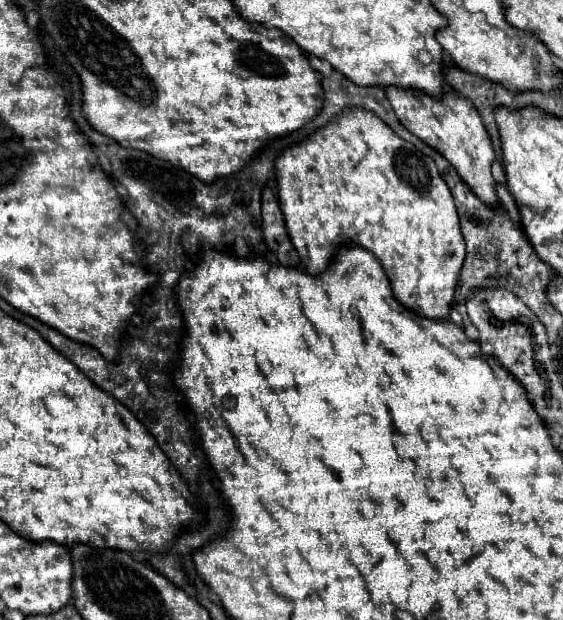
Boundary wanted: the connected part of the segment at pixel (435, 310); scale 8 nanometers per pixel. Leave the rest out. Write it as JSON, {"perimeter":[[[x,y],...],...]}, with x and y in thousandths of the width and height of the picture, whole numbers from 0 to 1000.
{"perimeter":[[[618,177],[618,184],[600,184],[590,197],[583,197],[579,203],[547,216],[536,229],[504,239],[504,245],[497,252],[490,252],[490,258],[487,258],[487,274],[490,274],[494,329],[497,329],[497,339],[501,339],[504,355],[508,355],[508,371],[515,377],[515,387],[526,397],[533,419],[536,419],[547,442],[565,445],[568,439],[575,439],[575,432],[583,429],[583,423],[590,419],[590,413],[593,413],[593,406],[604,394],[636,394],[636,397],[657,403],[675,419],[682,439],[689,442],[700,481],[714,494],[721,494],[725,500],[739,503],[742,510],[753,510],[753,513],[764,513],[764,516],[782,516],[782,513],[796,510],[796,497],[806,484],[806,465],[813,461],[813,442],[817,442],[817,432],[821,432],[821,423],[824,423],[828,397],[824,397],[824,384],[821,384],[821,374],[817,374],[806,319],[803,319],[792,294],[782,287],[778,271],[774,271],[774,265],[764,252],[750,248],[728,229],[718,229],[710,219],[703,219],[703,213],[693,210],[682,197],[675,197],[675,190],[668,190],[668,184],[661,184],[657,177]]]}

